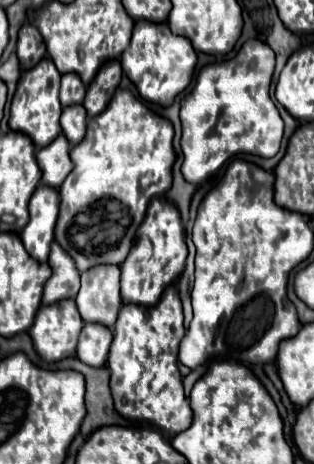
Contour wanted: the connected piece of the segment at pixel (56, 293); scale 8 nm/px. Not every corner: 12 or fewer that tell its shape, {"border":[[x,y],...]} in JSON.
{"border":[[53,241],[49,265],[53,275],[43,289],[43,305],[73,299],[79,271]]}

